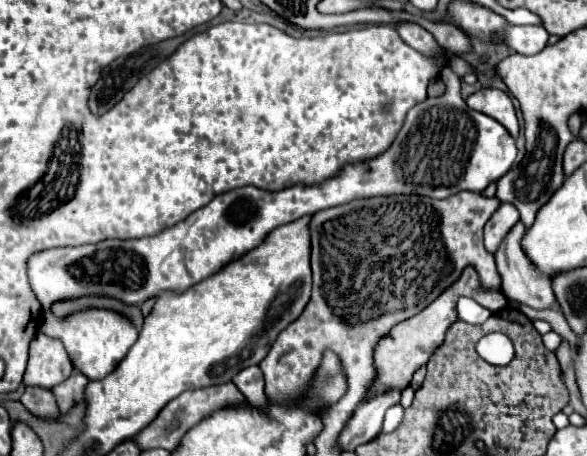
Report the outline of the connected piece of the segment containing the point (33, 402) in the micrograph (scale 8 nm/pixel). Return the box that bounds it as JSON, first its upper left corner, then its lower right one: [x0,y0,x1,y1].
[20,388,60,420]

